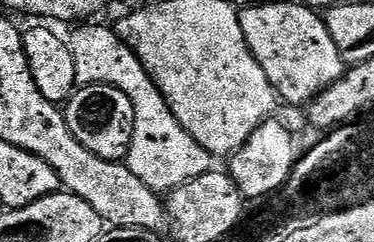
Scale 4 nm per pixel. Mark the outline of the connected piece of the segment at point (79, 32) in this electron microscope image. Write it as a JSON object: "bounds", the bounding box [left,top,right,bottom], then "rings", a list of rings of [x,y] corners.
{"bounds":[70,23,213,195],"rings":[[[92,23],[76,27],[81,29],[74,30],[70,36],[76,84],[109,85],[122,91],[122,95],[134,103],[134,135],[126,158],[128,170],[138,175],[146,187],[161,195],[209,172],[213,168],[213,154],[207,153],[185,131],[182,123],[174,119],[174,111],[170,111],[162,91],[158,91],[154,79],[150,79],[138,55],[134,55],[132,48],[121,39],[115,28],[88,24]]]}

